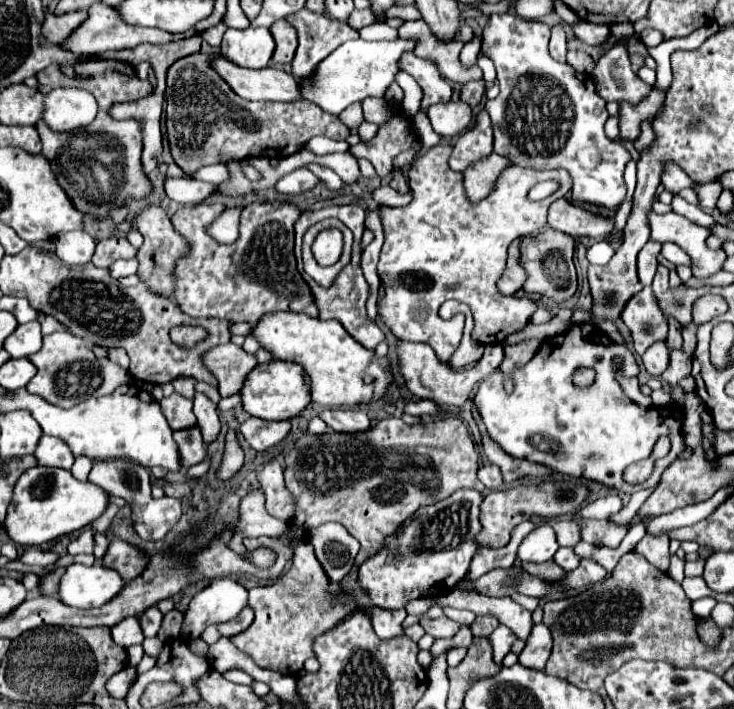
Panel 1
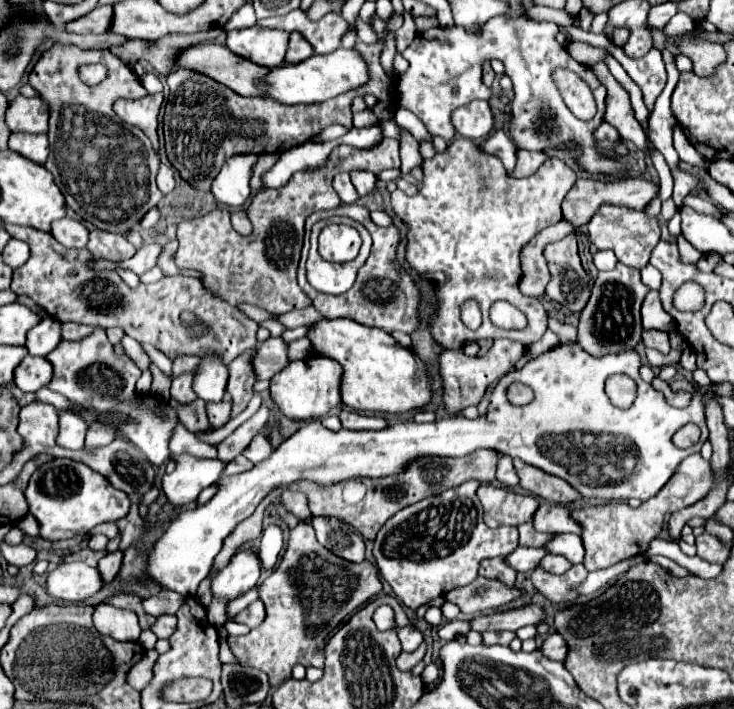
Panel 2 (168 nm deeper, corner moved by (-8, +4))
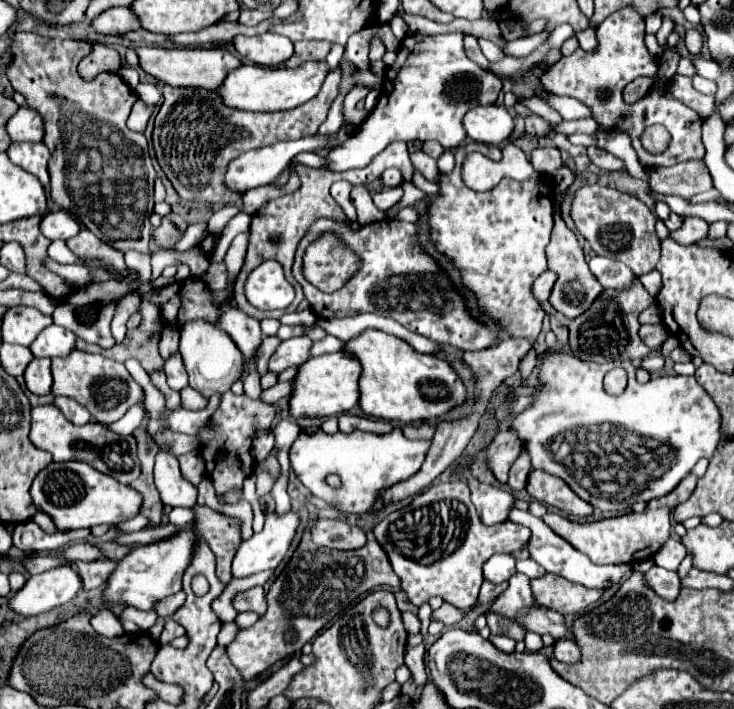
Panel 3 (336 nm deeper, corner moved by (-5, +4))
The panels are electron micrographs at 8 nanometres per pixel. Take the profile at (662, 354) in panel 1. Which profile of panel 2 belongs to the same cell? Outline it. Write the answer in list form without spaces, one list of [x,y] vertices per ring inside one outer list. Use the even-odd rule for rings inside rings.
[[[644,329],[642,331],[642,343],[646,343],[646,347],[658,349],[662,353],[670,351],[670,343],[668,343],[668,333],[656,331],[656,329]]]

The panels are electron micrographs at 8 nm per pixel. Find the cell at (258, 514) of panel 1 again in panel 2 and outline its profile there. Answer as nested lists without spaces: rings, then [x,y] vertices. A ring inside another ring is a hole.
[[[298,523],[290,529],[288,551],[278,569],[260,585],[260,599],[266,605],[264,623],[244,637],[228,637],[228,645],[238,663],[264,671],[270,687],[278,687],[290,677],[296,663],[302,663],[304,667],[322,667],[322,651],[328,635],[380,591],[382,581],[374,563],[350,563],[336,557],[318,543],[310,523]],[[324,611],[328,615],[322,615]],[[324,617],[328,617],[328,623],[320,625]]]

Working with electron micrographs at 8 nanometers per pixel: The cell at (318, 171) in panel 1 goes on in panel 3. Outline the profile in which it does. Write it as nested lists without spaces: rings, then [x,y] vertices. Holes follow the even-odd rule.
[[[337,181],[337,183],[333,183],[331,195],[333,195],[333,199],[343,207],[347,219],[355,221],[357,215],[355,215],[355,205],[353,205],[353,201],[351,201],[351,183],[349,183],[349,181]]]

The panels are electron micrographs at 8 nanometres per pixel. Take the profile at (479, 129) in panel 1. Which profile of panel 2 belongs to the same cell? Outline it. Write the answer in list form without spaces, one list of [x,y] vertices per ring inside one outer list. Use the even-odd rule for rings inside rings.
[[[496,131],[492,137],[488,137],[488,139],[482,143],[482,149],[490,149],[490,153],[494,153],[496,157],[500,157],[508,173],[514,171],[518,147],[514,145],[514,141],[512,141],[504,131]]]

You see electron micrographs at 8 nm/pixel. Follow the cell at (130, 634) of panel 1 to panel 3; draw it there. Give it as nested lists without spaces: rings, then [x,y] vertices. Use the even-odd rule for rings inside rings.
[[[101,609],[97,615],[93,615],[91,625],[97,633],[101,633],[105,637],[119,637],[125,633],[119,617],[111,609]]]

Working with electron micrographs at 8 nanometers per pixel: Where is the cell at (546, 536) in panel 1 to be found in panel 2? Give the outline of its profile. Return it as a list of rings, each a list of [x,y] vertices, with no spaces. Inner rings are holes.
[[[518,547],[514,553],[510,553],[504,561],[506,565],[510,565],[512,569],[516,569],[518,573],[526,573],[526,571],[534,571],[538,561],[544,557],[546,553],[542,553],[542,547],[538,549],[530,549],[530,547]]]

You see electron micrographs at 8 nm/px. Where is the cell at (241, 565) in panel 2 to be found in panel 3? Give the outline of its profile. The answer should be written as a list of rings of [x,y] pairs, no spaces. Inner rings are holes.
[[[289,511],[283,517],[277,517],[275,513],[267,515],[263,531],[239,545],[233,559],[233,577],[241,579],[265,569],[275,569],[285,557],[297,525],[299,515],[295,511]]]

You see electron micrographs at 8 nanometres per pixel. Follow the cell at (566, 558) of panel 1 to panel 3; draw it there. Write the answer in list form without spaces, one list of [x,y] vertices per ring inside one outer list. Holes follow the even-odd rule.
[[[525,559],[525,561],[519,561],[517,563],[517,571],[519,573],[525,573],[527,577],[543,577],[547,571],[537,565],[537,561],[531,561],[531,559]]]

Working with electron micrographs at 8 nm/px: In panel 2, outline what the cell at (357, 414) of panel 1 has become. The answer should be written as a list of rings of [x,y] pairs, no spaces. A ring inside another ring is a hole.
[[[342,409],[340,421],[342,421],[342,427],[346,427],[346,429],[384,429],[388,425],[386,419],[382,419],[382,417],[362,415],[362,413],[354,413],[348,409]]]

